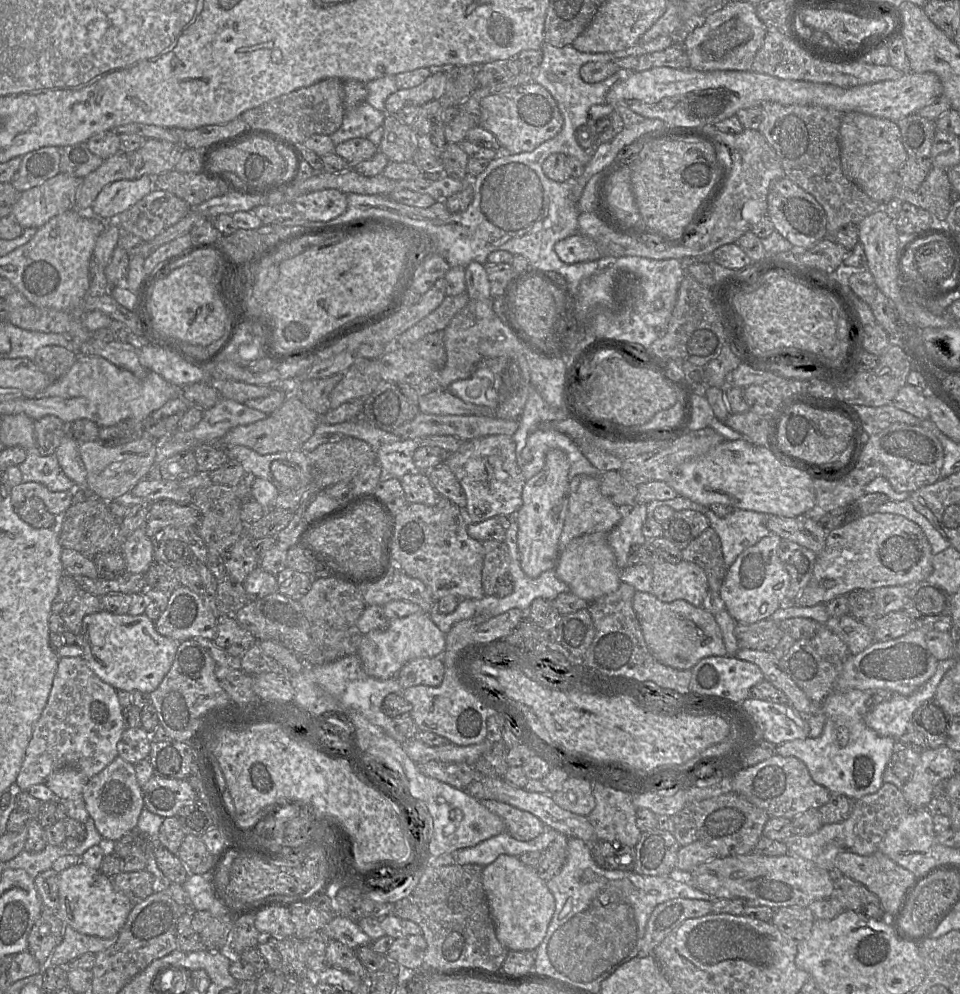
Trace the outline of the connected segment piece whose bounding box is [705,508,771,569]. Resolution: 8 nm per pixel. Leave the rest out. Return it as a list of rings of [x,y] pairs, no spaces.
[[[706,508],[705,515],[720,538],[727,569],[742,552],[771,535],[766,526],[768,514],[732,509],[726,517],[720,518]]]

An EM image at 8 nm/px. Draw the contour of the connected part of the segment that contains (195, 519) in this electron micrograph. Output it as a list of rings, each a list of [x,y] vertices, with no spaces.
[[[159,500],[150,505],[147,519],[144,523],[146,534],[152,538],[158,531],[167,526],[196,526],[199,522],[199,512],[192,504],[181,505],[172,500]]]

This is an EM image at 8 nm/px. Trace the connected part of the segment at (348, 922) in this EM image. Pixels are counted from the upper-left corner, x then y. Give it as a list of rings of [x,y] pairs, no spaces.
[[[340,915],[331,916],[321,932],[327,939],[339,941],[351,949],[372,943],[356,921]]]

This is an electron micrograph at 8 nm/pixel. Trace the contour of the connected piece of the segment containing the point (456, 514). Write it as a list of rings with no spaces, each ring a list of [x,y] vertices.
[[[439,496],[433,506],[408,503],[395,515],[391,545],[393,565],[423,581],[435,601],[447,595],[459,599],[482,599],[485,596],[482,587],[485,552],[482,542],[469,536],[469,524],[472,522],[467,518],[466,508],[459,508],[446,497]]]

